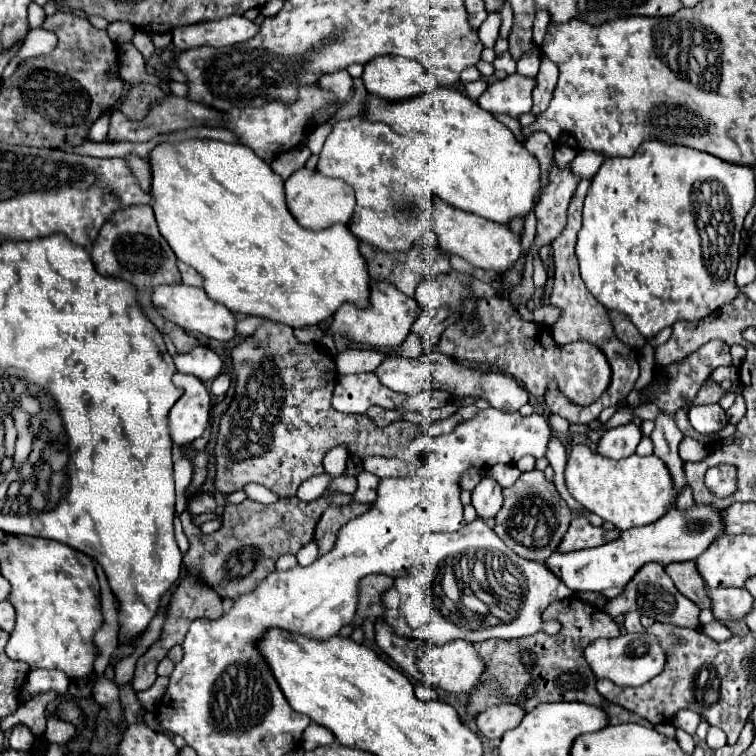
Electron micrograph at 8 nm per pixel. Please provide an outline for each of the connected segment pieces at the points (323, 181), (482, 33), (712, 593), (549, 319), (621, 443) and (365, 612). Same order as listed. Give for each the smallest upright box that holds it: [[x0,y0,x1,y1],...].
[[285,168,355,230],[479,12,501,48],[707,588,753,620],[533,306,559,326],[597,424,641,458],[353,574,393,626]]

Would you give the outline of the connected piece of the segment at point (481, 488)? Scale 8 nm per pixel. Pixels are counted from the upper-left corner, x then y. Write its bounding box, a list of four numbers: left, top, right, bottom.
[471,478,503,518]

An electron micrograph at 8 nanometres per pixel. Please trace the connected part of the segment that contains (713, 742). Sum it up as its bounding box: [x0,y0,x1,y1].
[707,726,727,750]

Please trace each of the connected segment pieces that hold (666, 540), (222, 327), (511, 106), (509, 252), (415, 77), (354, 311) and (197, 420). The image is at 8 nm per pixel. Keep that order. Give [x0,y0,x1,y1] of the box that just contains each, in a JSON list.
[[547,504,721,592],[153,284,237,340],[477,74,535,118],[427,196,521,274],[363,56,437,102],[333,282,423,346],[169,372,211,448]]

